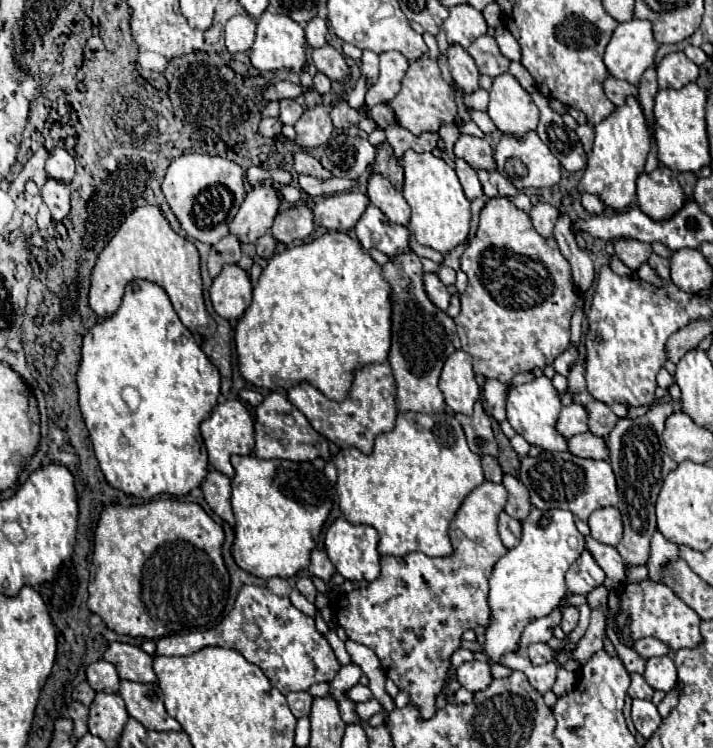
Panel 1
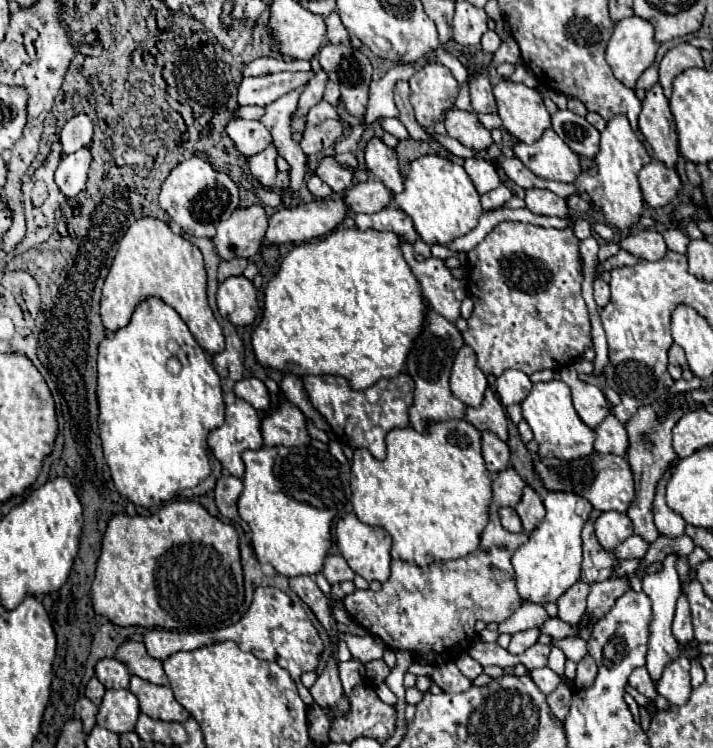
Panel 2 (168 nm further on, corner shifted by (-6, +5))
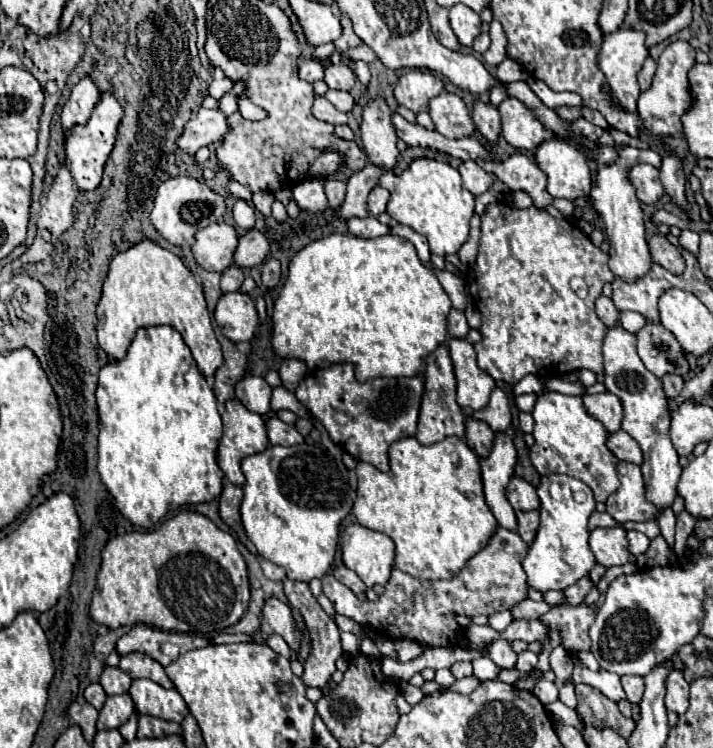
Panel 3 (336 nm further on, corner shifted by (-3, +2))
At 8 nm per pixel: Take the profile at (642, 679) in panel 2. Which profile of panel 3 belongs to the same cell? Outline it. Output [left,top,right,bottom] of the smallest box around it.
[622,675,644,703]

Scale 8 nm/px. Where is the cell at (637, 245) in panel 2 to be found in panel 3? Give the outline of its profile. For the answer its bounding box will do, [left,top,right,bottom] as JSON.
[648,233,684,273]

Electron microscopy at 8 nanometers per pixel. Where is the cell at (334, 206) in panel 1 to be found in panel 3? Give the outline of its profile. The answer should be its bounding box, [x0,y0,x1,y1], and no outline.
[368,187,390,217]

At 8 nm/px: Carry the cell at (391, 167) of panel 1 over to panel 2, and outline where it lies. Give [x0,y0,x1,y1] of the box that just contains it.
[397,140,449,176]

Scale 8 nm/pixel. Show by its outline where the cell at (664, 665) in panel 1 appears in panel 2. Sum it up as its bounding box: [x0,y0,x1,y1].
[657,656,691,706]

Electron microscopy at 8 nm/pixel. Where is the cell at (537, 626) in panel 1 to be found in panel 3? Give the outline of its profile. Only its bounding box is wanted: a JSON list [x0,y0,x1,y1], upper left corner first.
[490,639,518,669]

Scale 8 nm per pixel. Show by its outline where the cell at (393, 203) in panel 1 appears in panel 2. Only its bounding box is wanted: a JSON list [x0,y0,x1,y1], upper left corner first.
[365,138,403,194]

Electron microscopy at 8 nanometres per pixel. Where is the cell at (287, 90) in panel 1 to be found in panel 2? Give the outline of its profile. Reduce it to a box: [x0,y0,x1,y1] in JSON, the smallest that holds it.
[237,70,313,106]

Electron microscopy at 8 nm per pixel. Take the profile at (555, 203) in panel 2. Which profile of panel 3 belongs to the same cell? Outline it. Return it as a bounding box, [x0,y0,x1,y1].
[478,155,552,209]

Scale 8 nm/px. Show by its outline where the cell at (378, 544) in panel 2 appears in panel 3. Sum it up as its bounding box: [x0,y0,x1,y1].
[342,523,394,587]

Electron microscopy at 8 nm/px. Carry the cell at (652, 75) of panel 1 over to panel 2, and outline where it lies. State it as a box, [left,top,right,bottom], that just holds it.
[639,84,679,168]

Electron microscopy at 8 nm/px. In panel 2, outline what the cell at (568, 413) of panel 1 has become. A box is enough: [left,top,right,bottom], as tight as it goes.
[559,364,611,428]

